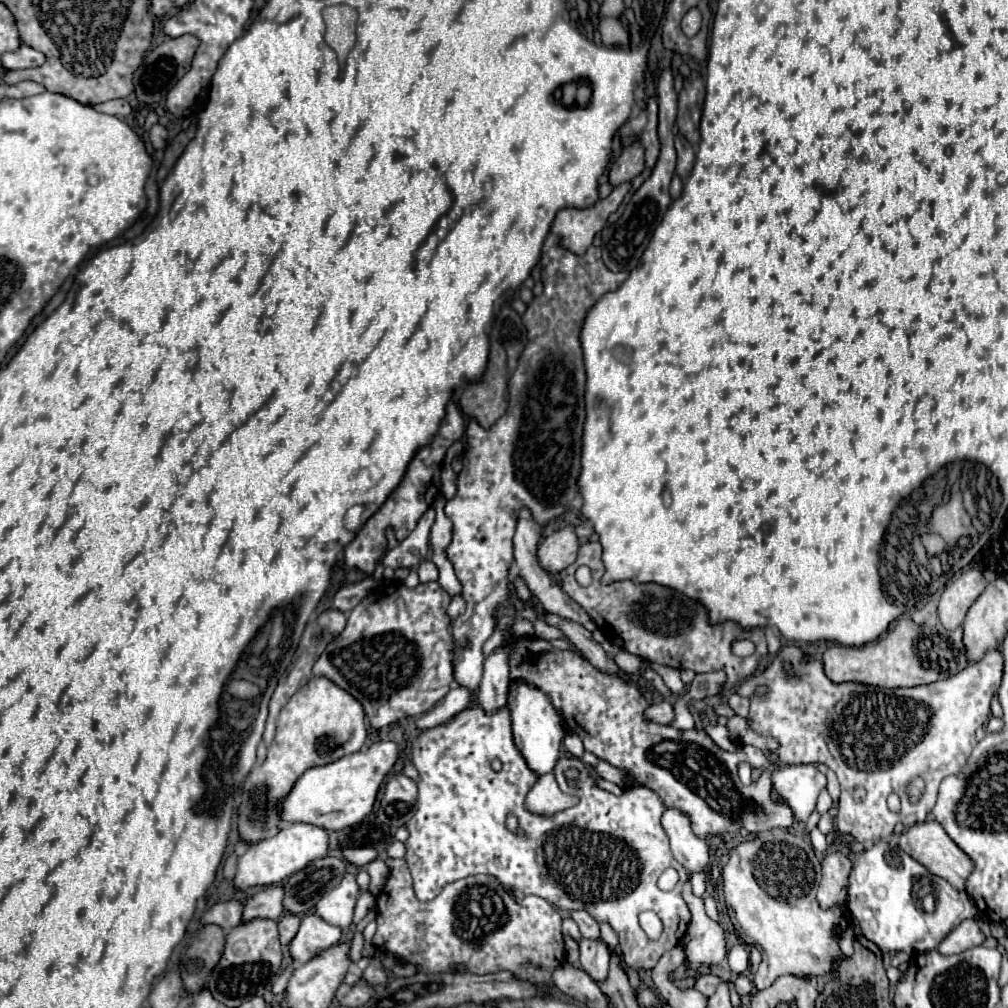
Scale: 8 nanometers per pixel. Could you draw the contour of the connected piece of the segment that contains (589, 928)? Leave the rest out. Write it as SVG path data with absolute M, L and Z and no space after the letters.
M570 911L570 917L578 923L580 933L582 933L584 937L590 937L590 939L600 937L598 923L596 923L596 919L594 919L590 913L586 913L586 911Z

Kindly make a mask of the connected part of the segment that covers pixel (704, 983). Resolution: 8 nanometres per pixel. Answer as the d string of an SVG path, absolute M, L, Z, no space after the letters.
M706 973L706 975L700 975L700 977L696 979L694 989L700 991L704 997L712 997L714 991L716 991L716 987L718 987L718 983L720 983L720 977L718 977L718 975Z

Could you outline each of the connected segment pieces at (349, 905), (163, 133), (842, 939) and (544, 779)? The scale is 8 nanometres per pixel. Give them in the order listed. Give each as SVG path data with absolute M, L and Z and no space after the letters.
M346 873L342 883L332 889L330 893L326 893L318 905L316 905L316 915L320 915L326 923L340 927L340 929L348 929L352 923L352 915L354 915L354 905L358 899L358 885L356 885L356 877L354 873Z
M160 123L152 125L152 129L150 129L150 141L152 141L152 145L154 145L156 149L164 149L164 145L166 145L166 137L168 137L166 127L162 127Z
M850 926L846 931L842 932L838 938L838 944L842 953L846 956L851 956L854 952L853 943L856 938L852 927Z
M546 773L538 779L538 783L530 789L526 795L526 807L534 813L546 813L552 815L556 811L562 811L566 807L576 805L578 799L572 795L564 795L554 779L554 773Z

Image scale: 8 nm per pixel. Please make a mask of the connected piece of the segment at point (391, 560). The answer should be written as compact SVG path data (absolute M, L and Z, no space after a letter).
M430 507L422 519L418 521L414 533L406 537L406 541L398 543L382 557L382 565L400 569L400 567L416 567L420 565L430 553L430 525L434 523L434 509Z

